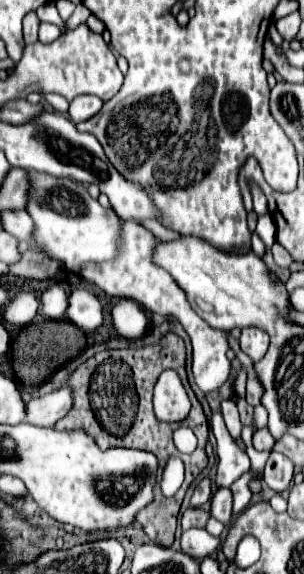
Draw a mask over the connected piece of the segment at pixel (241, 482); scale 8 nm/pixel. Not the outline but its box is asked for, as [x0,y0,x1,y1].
[230,469,260,513]

